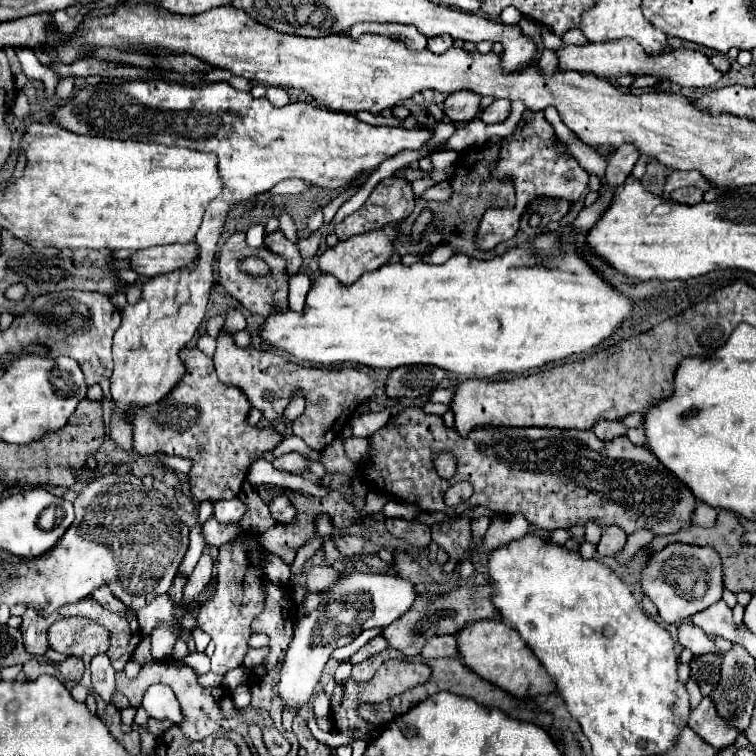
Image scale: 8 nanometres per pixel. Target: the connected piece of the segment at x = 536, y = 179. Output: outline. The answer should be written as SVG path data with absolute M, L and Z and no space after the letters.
M526 110L522 114L522 120L518 122L518 128L514 136L506 138L506 142L500 144L500 162L492 170L492 176L496 178L512 178L516 186L516 208L512 210L514 220L518 220L524 212L524 208L538 196L550 196L550 198L566 198L570 202L576 202L586 186L588 186L588 172L572 158L570 154L562 154L556 150L556 134L552 124L544 118L542 112L532 114Z

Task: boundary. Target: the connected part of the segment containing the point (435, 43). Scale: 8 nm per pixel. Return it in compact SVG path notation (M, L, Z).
M438 36L438 38L430 38L428 40L428 50L432 50L434 54L444 54L448 48L452 48L452 38L450 36Z

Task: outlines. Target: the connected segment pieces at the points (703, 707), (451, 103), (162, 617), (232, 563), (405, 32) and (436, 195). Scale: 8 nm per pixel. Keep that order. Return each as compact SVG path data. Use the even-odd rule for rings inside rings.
M706 696L702 702L690 712L688 728L692 728L704 742L714 746L716 750L732 744L738 736L738 730L724 724L724 720L716 714L712 700Z
M452 92L446 102L444 102L444 114L452 120L452 122L468 122L472 120L478 110L480 110L480 94L472 94L472 92Z
M162 594L162 596L156 596L152 604L144 606L140 610L134 610L140 630L144 631L142 633L150 634L160 622L166 622L167 624L172 624L174 628L178 628L179 622L174 620L172 608L174 608L174 604L170 602L170 596Z
M250 536L242 542L228 542L220 546L218 554L218 570L216 580L218 588L210 602L206 602L196 620L196 626L210 634L210 638L216 644L216 650L212 654L212 672L226 674L228 670L234 670L242 664L242 658L248 650L248 638L252 634L250 622L260 614L264 604L262 594L262 564L260 564L260 544L258 538Z
M360 22L356 26L350 28L350 34L354 34L354 38L358 38L356 34L382 34L388 38L400 38L404 40L404 44L410 50L424 50L426 48L426 38L408 24L368 24L368 22Z
M440 182L432 188L428 188L420 198L424 198L424 200L448 200L448 196L450 196L450 184Z

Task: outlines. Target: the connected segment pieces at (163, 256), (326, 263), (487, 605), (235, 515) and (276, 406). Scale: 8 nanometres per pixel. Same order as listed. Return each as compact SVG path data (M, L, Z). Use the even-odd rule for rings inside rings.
M168 244L168 246L154 246L134 252L128 260L136 274L152 278L164 272L180 270L192 266L196 262L196 244Z
M386 226L386 228L378 228L378 230L372 230L372 232L360 234L360 236L352 236L344 242L338 242L334 248L328 248L326 252L322 252L318 256L320 272L332 274L344 284L352 284L364 272L372 272L372 270L388 264L390 256L394 254L394 240L396 238L398 238L398 230L394 226Z
M488 584L458 588L448 594L418 594L416 602L412 604L412 610L408 610L408 614L400 616L396 622L386 626L382 630L382 636L386 638L388 648L404 654L406 658L414 658L418 656L424 642L434 634L456 634L460 628L464 628L470 622L482 618L500 618L490 602L490 594L492 588Z
M240 498L224 500L224 502L214 502L214 518L220 524L238 524L244 512L246 512L246 508L240 502Z
M218 336L216 342L218 342L218 348L214 354L214 366L216 366L218 378L224 384L240 388L246 394L250 406L262 412L264 420L274 422L276 418L280 418L284 408L292 402L294 394L304 392L306 410L300 418L292 422L292 432L294 436L300 436L312 450L318 450L318 452L324 450L334 438L342 436L342 430L346 428L356 408L364 400L368 400L376 390L374 380L358 368L322 370L314 366L302 366L296 362L290 362L278 352L238 348L232 336Z

